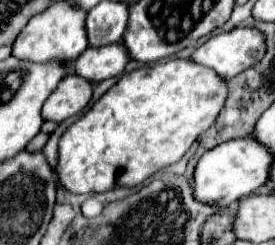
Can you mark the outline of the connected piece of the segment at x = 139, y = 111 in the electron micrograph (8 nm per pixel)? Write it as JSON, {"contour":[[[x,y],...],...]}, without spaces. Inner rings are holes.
{"contour":[[[174,58],[132,70],[124,74],[78,122],[64,132],[60,138],[60,162],[56,174],[62,186],[76,194],[108,192],[114,186],[138,186],[154,172],[176,164],[194,140],[214,124],[226,98],[226,80],[212,68],[200,66],[194,60]]]}

